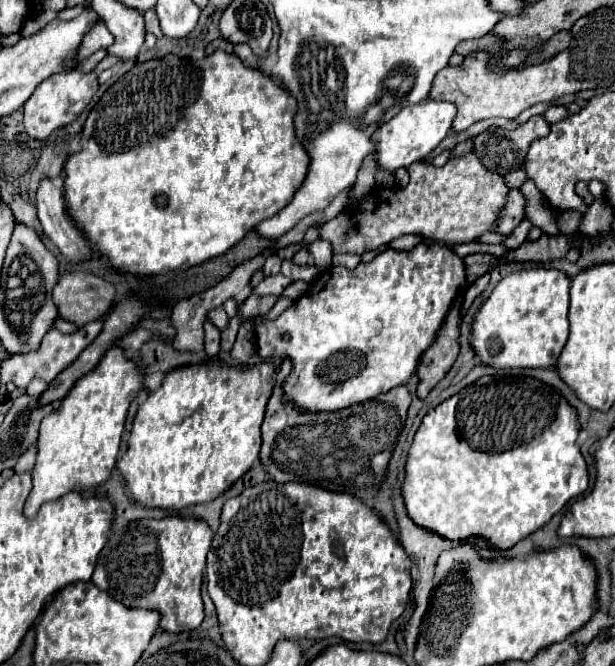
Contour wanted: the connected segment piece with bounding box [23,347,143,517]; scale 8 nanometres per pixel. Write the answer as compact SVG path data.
M115 347L105 353L105 357L101 359L101 363L97 365L95 371L87 373L85 377L81 377L75 383L75 387L61 401L59 411L53 409L41 421L39 443L37 443L37 461L35 461L33 473L31 473L33 489L31 489L31 493L25 501L25 509L23 509L23 513L27 517L35 517L37 509L45 501L55 501L55 499L67 495L69 491L83 491L83 489L97 487L99 483L109 479L109 475L115 467L115 461L117 461L119 447L121 447L121 433L123 433L129 403L137 397L137 393L141 391L141 385L143 385L141 367L133 361L127 361L123 351L119 347Z

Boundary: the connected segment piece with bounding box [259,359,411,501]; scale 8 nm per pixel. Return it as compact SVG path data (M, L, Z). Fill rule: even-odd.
M285 359L277 375L277 385L267 403L263 421L263 447L259 459L273 481L277 483L309 483L321 489L353 495L369 501L377 495L375 475L383 475L395 449L397 437L405 425L411 393L407 385L399 385L371 401L351 405L331 413L301 413L283 397L281 383L291 371L291 361Z

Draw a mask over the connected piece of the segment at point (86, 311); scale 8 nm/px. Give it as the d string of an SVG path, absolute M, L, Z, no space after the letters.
M71 271L55 285L53 299L63 319L71 319L83 327L109 313L115 299L115 285L93 273Z

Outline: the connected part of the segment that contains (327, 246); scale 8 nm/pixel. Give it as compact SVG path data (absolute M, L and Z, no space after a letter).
M317 239L313 243L306 246L313 259L315 259L315 265L319 269L327 269L327 265L331 265L331 255L333 255L333 247L327 239Z

